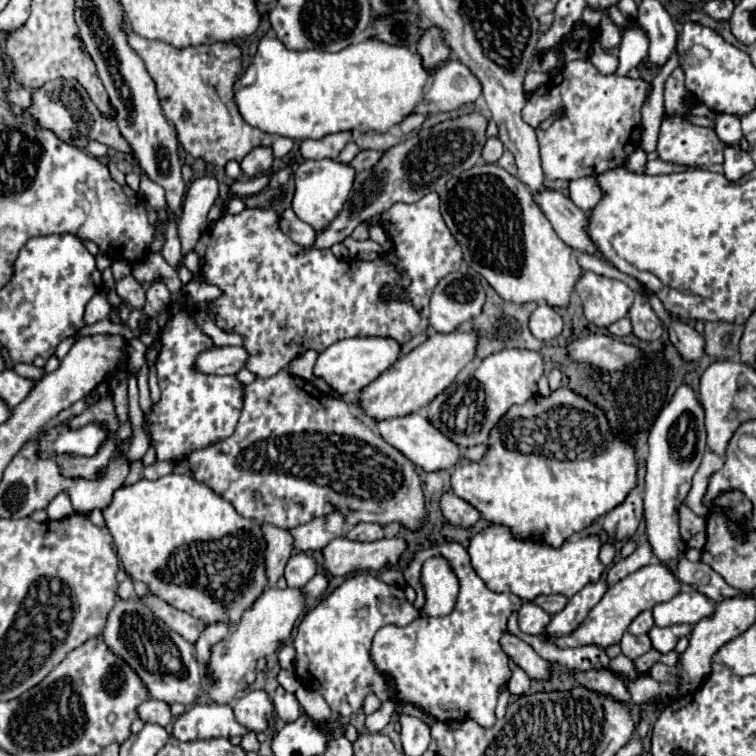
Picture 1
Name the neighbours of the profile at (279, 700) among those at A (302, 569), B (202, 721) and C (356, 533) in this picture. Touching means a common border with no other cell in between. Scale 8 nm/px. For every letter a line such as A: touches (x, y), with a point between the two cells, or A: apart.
A: apart
B: apart
C: apart

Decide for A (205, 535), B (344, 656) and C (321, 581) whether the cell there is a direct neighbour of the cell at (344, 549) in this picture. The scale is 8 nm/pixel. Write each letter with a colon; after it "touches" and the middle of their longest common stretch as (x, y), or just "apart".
A: apart
B: touches (358, 572)
C: touches (326, 571)

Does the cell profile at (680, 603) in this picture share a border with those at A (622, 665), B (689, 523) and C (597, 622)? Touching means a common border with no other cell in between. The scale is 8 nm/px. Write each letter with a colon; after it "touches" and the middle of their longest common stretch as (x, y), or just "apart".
A: apart
B: apart
C: touches (666, 600)

